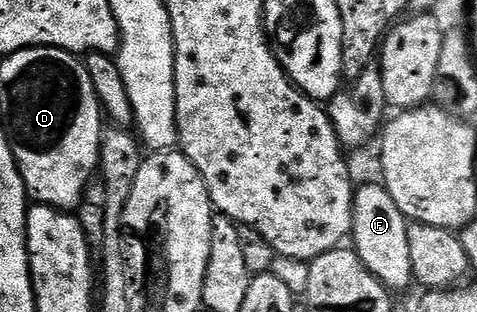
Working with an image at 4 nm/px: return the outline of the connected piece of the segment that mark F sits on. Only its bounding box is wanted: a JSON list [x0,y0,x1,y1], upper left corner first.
[351,183,413,290]

